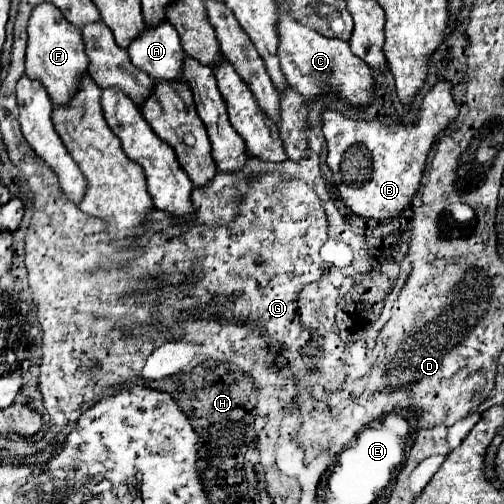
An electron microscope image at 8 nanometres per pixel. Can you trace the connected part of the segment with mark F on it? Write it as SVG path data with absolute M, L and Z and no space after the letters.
M42 2L32 10L28 22L28 50L26 50L26 76L42 82L54 106L66 106L80 90L80 78L88 72L88 56L78 28L74 28L56 6Z

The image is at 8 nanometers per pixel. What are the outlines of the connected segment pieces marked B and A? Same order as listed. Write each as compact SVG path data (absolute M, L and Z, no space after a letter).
M438 82L432 92L424 96L420 120L414 126L386 124L388 118L358 122L332 110L322 114L322 132L328 142L328 166L334 174L340 198L356 216L388 220L398 218L404 208L410 206L420 188L420 178L432 144L438 134L458 118L458 106L454 104L450 90L448 82Z
M164 22L156 28L146 28L128 48L130 60L136 68L146 72L156 82L180 82L184 70L184 50L178 32Z

